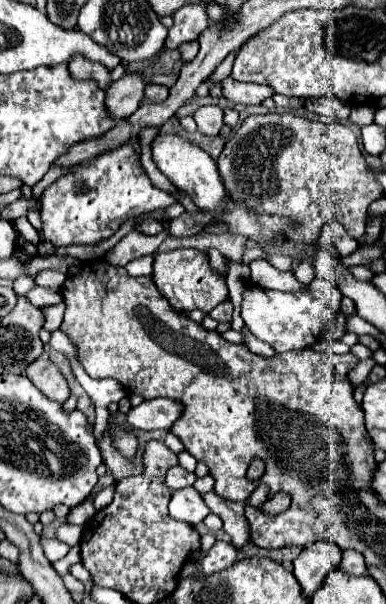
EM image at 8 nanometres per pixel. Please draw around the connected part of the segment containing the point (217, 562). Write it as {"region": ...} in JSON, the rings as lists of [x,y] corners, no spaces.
{"region":[[[216,540],[214,546],[210,548],[210,552],[206,554],[206,558],[202,558],[200,562],[190,562],[190,566],[192,566],[194,574],[210,576],[210,574],[226,570],[230,564],[234,564],[236,554],[238,554],[238,550],[230,542]]]}

